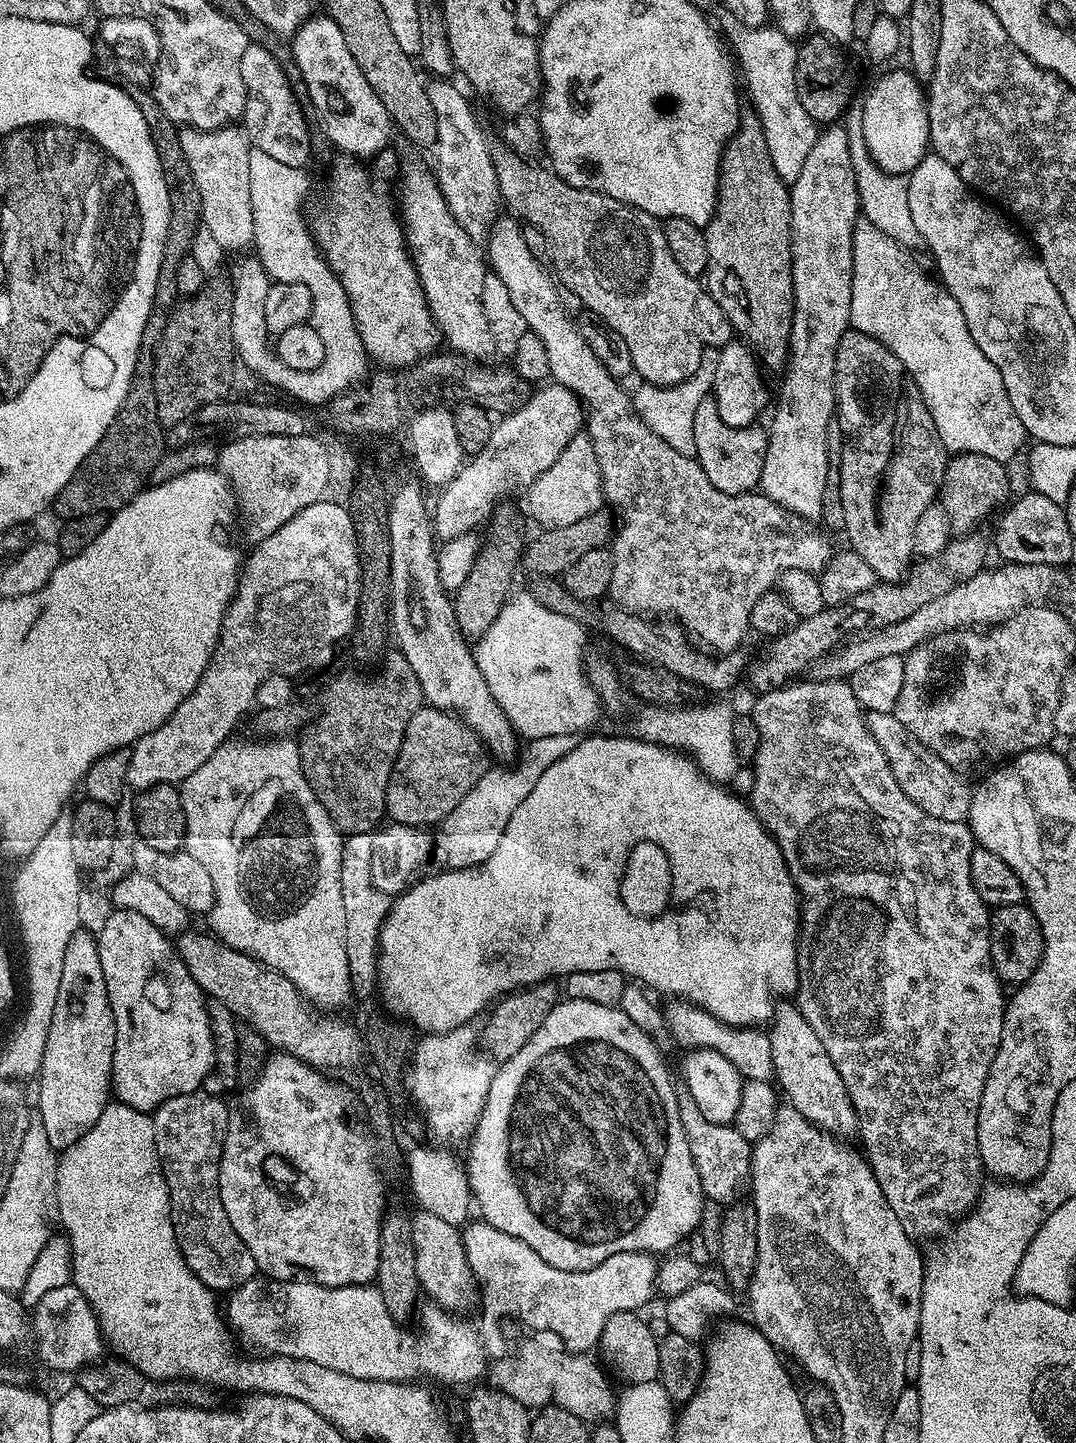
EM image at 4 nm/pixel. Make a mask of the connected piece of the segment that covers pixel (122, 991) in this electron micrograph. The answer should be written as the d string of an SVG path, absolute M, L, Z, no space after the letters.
M116 908L104 920L100 932L95 933L98 946L98 958L102 958L102 974L106 974L106 994L110 998L110 1006L116 1023L116 1041L114 1042L114 1062L112 1063L112 1092L115 1099L121 1104L130 1106L139 1112L153 1113L157 1106L170 1098L178 1098L182 1094L199 1092L205 1087L204 1079L214 1072L216 1059L214 1058L214 1042L210 1034L210 1018L208 1017L208 1005L206 997L199 986L190 978L190 970L180 961L180 953L176 951L173 941L150 918L142 918L134 909Z

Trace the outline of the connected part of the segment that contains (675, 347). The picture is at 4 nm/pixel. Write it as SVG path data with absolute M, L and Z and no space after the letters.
M511 150L497 151L494 156L496 166L496 177L498 178L498 186L500 194L505 205L508 204L513 208L515 215L519 217L525 225L538 229L544 234L548 243L547 251L552 252L552 264L555 275L558 277L559 283L563 287L568 288L574 294L578 294L578 298L582 298L585 309L595 319L603 320L605 324L609 324L618 334L622 334L622 338L626 338L626 346L630 346L630 358L632 359L632 367L635 375L641 376L644 384L654 384L658 388L669 388L675 384L690 378L698 370L702 359L702 345L698 334L696 333L696 319L694 318L694 302L698 302L698 298L702 295L702 288L698 285L697 277L687 276L682 270L682 266L678 266L678 262L674 262L674 254L670 254L670 246L666 246L666 234L664 233L664 225L659 219L650 214L646 214L646 210L638 210L634 206L630 206L626 202L618 202L618 198L610 198L603 196L597 192L579 192L574 186L570 186L566 182L562 182L562 178L558 178L556 173L547 167L539 168L536 164L528 164L525 157Z

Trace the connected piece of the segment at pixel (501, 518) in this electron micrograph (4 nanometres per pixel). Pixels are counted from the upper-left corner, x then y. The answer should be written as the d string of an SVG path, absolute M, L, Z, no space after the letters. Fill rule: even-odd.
M508 502L501 503L497 507L486 528L489 544L487 540L487 543L481 547L474 566L470 566L470 574L466 582L462 582L462 586L455 589L456 624L465 638L479 638L482 634L486 634L494 618L498 618L504 603L513 595L512 579L516 576L516 568L518 572L518 565L526 547L525 517L521 516L508 505Z

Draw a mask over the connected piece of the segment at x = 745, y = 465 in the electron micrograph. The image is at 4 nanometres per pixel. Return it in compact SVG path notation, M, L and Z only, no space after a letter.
M709 394L694 414L695 459L714 488L731 496L753 491L760 483L768 449L767 431L755 424L748 428L729 427L718 413L717 402Z

